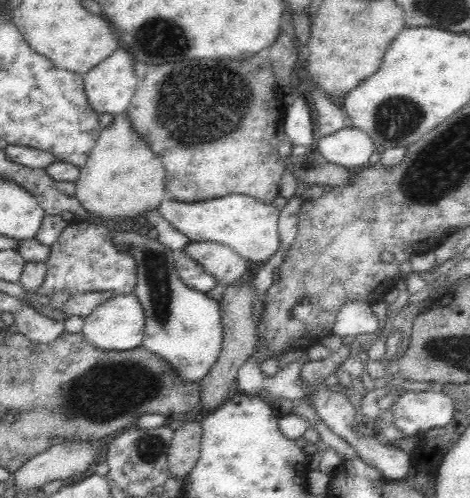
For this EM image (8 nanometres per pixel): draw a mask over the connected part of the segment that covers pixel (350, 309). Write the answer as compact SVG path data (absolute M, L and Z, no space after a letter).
M346 301L336 317L331 335L353 336L364 340L372 338L380 328L380 321L372 311L371 304L360 301Z

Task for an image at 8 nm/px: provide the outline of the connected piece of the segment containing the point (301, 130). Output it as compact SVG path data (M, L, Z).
M294 95L287 100L284 126L285 134L293 145L310 147L314 138L314 126L312 126L310 110L304 98Z

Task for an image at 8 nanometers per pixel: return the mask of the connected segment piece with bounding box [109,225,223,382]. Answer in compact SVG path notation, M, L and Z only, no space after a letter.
M122 225L119 228L120 230L117 231L110 230L110 241L120 253L128 253L136 264L137 282L132 293L138 297L145 312L143 333L145 338L141 346L167 360L184 382L198 382L200 378L204 378L206 372L210 370L210 366L216 362L221 351L223 328L218 301L208 298L206 293L198 292L183 283L175 268L177 252L166 248L158 238L139 235Z

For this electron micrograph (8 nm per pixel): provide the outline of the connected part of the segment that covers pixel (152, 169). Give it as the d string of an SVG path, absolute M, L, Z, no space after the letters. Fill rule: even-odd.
M124 112L114 115L114 120L103 127L98 140L89 154L76 183L76 199L82 202L82 207L96 217L116 220L134 218L144 211L158 208L162 201L162 192L166 186L163 162L152 152L147 142L134 130L129 116Z

